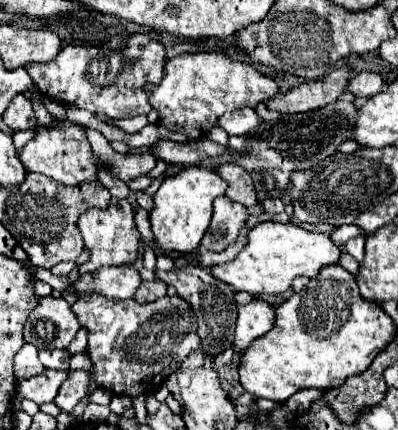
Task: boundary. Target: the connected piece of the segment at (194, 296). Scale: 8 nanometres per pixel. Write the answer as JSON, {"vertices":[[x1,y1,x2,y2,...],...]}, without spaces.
{"vertices":[[188,266,182,270,170,270,170,272,156,272,156,274,166,284,172,284,178,296,190,304,198,324,196,334,200,334,200,350,212,358,228,350,228,346,232,346,234,342,236,310,238,310,238,304,234,300,234,290,230,286,224,286,224,282,216,282,216,278,208,274,208,270,198,266]]}

